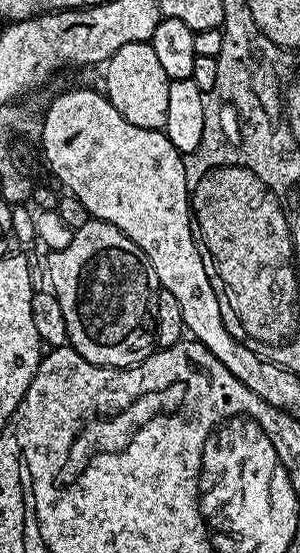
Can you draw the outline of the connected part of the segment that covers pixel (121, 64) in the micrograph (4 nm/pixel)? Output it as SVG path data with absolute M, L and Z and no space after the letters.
M149 42L125 44L106 62L104 95L127 122L142 129L161 130L169 110L171 79Z

